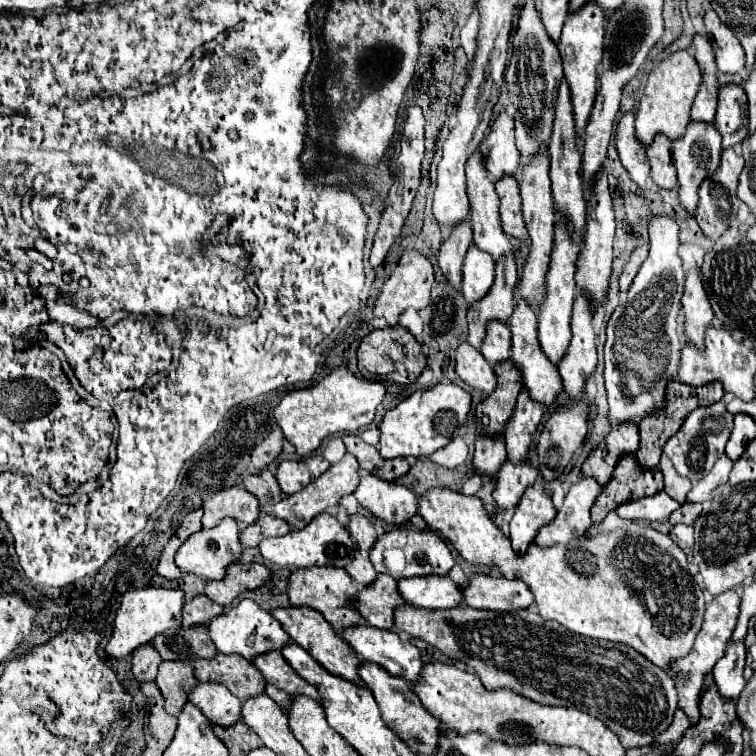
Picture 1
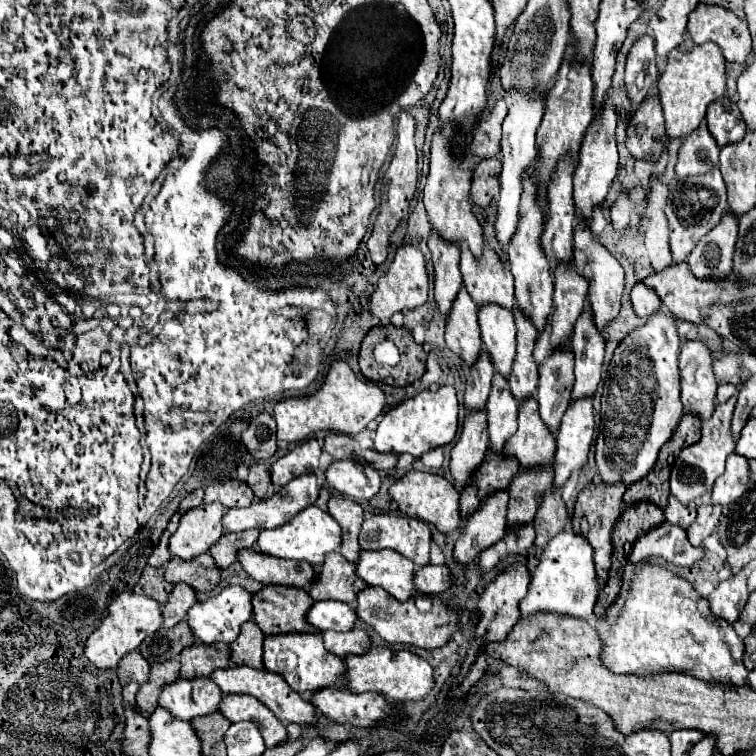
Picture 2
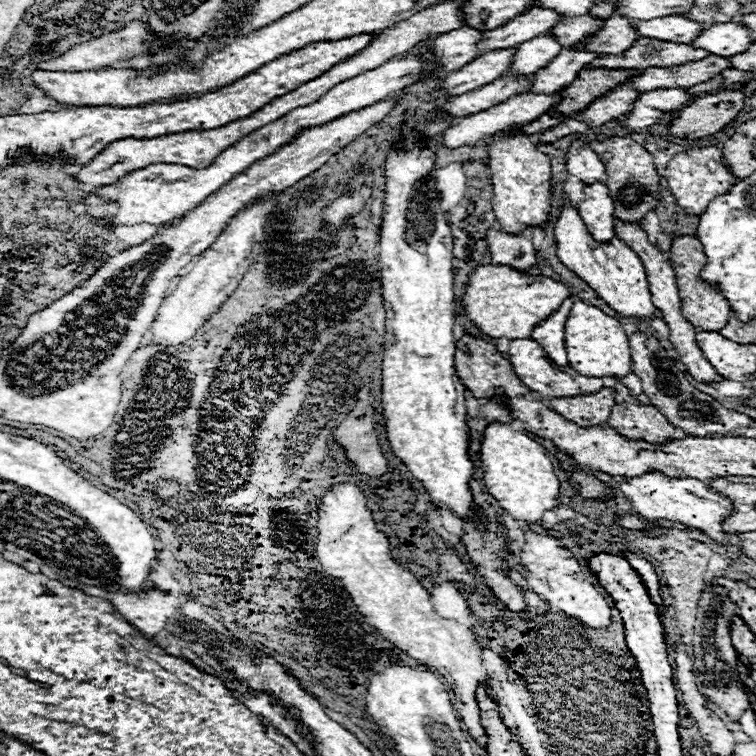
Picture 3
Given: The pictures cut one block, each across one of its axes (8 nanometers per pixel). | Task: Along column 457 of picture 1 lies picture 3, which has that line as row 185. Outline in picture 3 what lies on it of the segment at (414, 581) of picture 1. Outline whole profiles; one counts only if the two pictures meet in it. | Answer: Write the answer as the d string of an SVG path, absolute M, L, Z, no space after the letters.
M594 182L584 186L584 198L578 204L578 214L594 240L604 242L614 236L614 204L608 196L606 184Z

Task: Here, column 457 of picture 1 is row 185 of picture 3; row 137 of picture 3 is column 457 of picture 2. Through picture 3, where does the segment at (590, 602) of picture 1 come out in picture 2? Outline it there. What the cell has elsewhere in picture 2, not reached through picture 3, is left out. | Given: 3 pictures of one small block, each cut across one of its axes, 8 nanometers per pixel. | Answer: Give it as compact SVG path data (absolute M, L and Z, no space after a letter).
M410 470L400 480L396 480L390 486L390 498L398 504L398 510L410 518L420 518L424 522L434 524L442 534L458 530L462 526L462 518L458 512L458 500L460 492L454 488L452 482L448 482L444 476L432 474L432 472L418 472Z

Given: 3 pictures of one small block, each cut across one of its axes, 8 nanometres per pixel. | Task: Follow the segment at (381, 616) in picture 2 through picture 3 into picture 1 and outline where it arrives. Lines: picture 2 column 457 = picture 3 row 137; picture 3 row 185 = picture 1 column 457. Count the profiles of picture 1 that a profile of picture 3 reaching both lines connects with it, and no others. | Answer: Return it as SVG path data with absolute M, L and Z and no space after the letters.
M400 606L394 612L396 630L408 632L412 638L424 640L426 644L438 648L442 654L468 664L480 674L482 684L488 690L510 688L528 700L548 706L576 706L590 716L600 718L608 728L612 728L624 748L650 746L656 738L666 732L674 720L678 706L674 678L668 676L662 668L656 668L634 648L608 640L594 640L588 636L572 634L562 624L540 618L536 612L510 610L510 612L492 612L476 608L450 608L450 610L426 610L414 606Z

